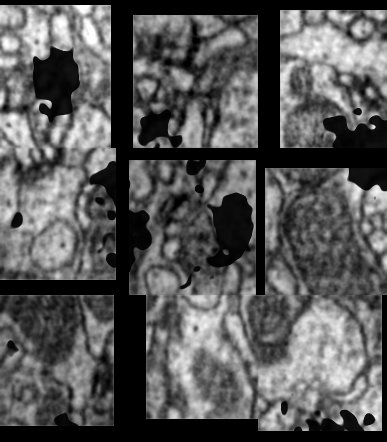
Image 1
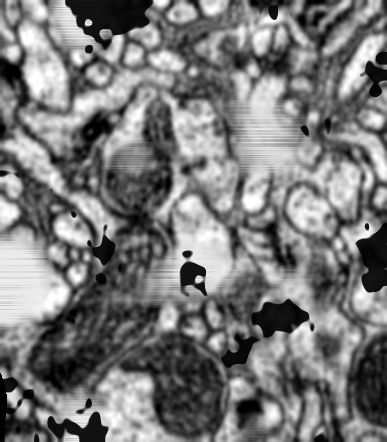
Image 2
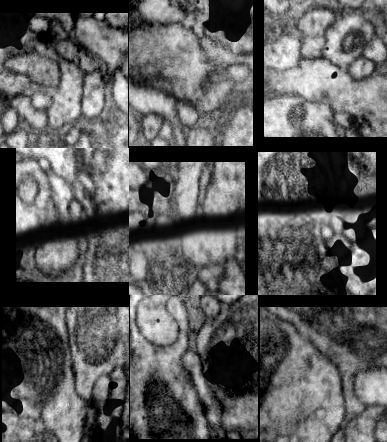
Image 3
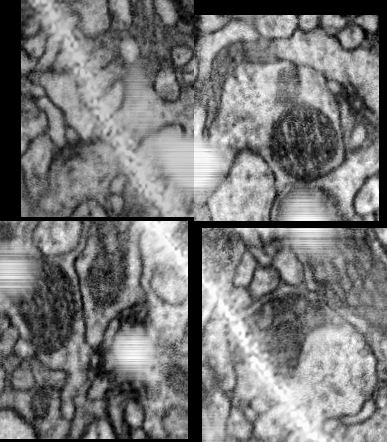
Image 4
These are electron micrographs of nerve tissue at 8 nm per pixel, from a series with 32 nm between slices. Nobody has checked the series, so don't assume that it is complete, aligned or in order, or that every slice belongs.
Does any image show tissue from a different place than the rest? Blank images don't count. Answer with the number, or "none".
none

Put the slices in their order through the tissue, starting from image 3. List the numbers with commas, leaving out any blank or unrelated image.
3, 1, 4, 2

